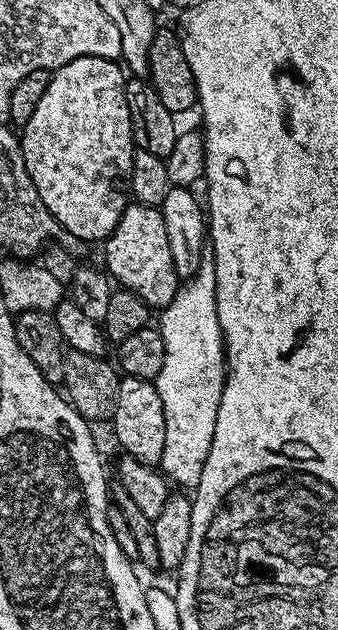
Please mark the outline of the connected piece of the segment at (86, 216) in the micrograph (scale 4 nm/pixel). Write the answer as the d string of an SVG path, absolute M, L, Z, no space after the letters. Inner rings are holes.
M85 56L84 58L73 60L69 64L60 66L58 70L52 73L49 80L49 88L45 88L45 96L41 96L41 100L37 103L37 109L33 112L33 116L29 116L29 120L21 127L25 168L33 180L33 188L37 188L37 196L41 196L45 208L49 208L49 212L55 217L55 221L59 223L60 227L68 230L80 243L102 243L113 232L113 228L117 228L117 220L121 220L121 216L129 204L131 169L133 168L133 156L135 155L136 147L131 141L131 117L129 116L129 108L127 107L127 91L125 89L125 77L123 78L123 74L125 75L124 67L118 61L109 58Z

